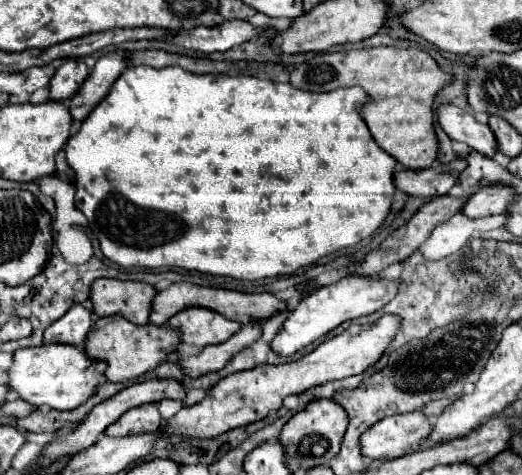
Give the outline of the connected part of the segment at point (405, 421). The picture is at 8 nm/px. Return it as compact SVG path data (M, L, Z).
M419 409L411 413L391 415L363 433L361 451L371 459L403 457L411 449L425 445L431 431L431 419Z

